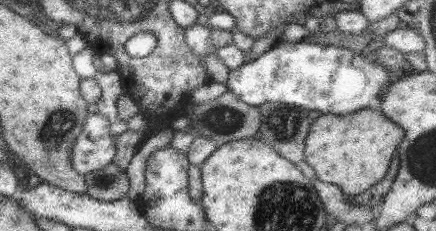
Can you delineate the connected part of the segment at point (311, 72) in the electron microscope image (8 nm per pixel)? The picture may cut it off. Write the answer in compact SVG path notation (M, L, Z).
M297 41L285 44L276 44L262 53L256 59L243 63L229 71L226 87L241 102L258 107L265 102L292 104L303 110L319 110L321 114L345 115L361 110L361 108L374 107L377 98L387 88L387 80L393 81L390 72L379 63L375 63L373 55L361 56L357 51L351 51L336 45L323 45Z

